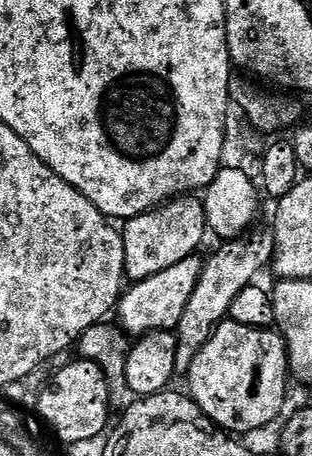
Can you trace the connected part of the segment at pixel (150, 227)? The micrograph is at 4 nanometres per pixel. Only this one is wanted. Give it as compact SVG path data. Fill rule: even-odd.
M184 195L181 197L174 198L156 208L149 210L147 213L142 213L136 217L126 218L125 224L122 226L121 232L123 235L123 246L125 247L125 277L128 282L134 283L136 281L144 281L149 279L149 275L157 275L157 271L165 271L165 267L173 267L173 263L181 263L181 259L192 256L196 252L195 249L203 241L203 236L208 236L209 230L207 227L207 216L205 215L205 207L203 206L202 200L195 195Z

